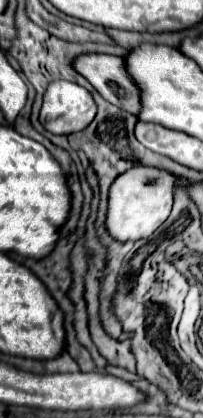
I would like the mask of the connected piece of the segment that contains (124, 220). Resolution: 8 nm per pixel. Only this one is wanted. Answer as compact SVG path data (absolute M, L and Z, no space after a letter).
M134 166L124 172L120 178L114 180L110 190L110 204L108 204L108 218L106 228L110 236L120 242L126 240L140 240L154 234L154 230L168 218L172 210L172 192L174 192L176 178L164 170L156 170L150 166Z

